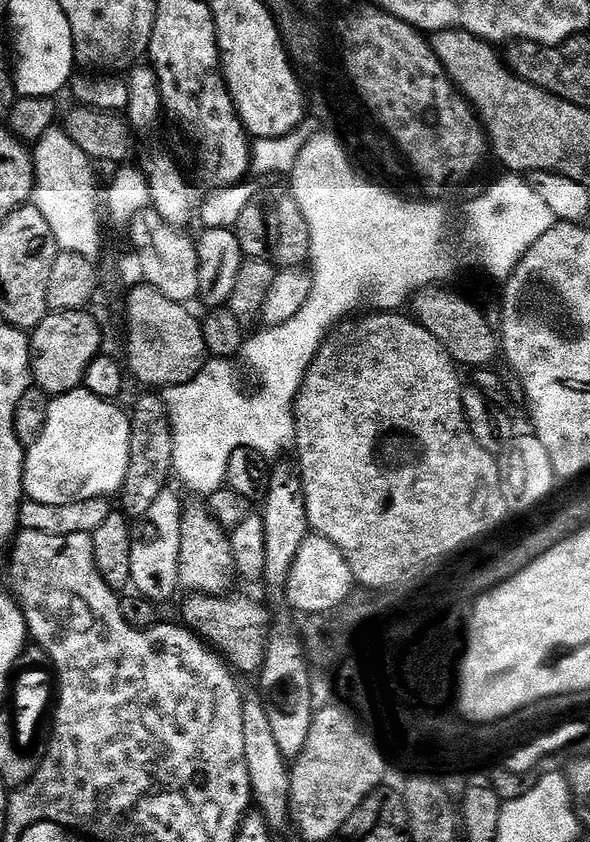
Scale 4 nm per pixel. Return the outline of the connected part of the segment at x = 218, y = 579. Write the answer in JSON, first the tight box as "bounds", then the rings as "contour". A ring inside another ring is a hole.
{"bounds":[178,503,238,596],"contour":[[[207,503],[183,505],[182,550],[178,562],[180,588],[185,593],[224,596],[231,593],[232,583],[238,580],[232,537],[229,529],[221,524]]]}

